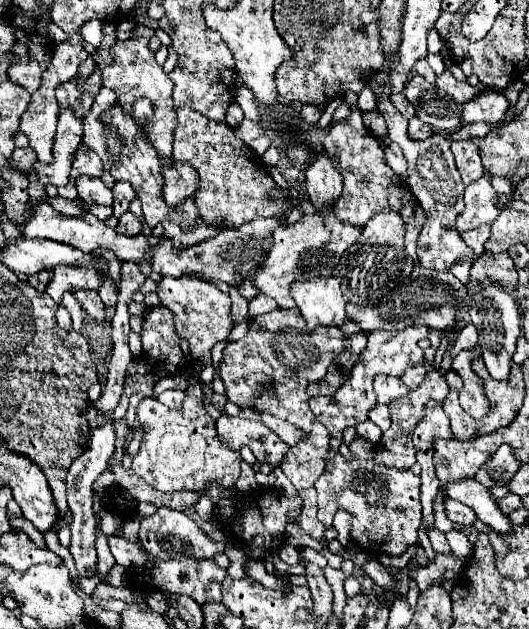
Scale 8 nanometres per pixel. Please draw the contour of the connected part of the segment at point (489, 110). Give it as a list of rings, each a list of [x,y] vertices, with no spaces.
[[[487,88],[471,102],[463,104],[463,122],[489,122],[497,124],[503,120],[505,110],[509,108],[509,102],[495,90]]]

